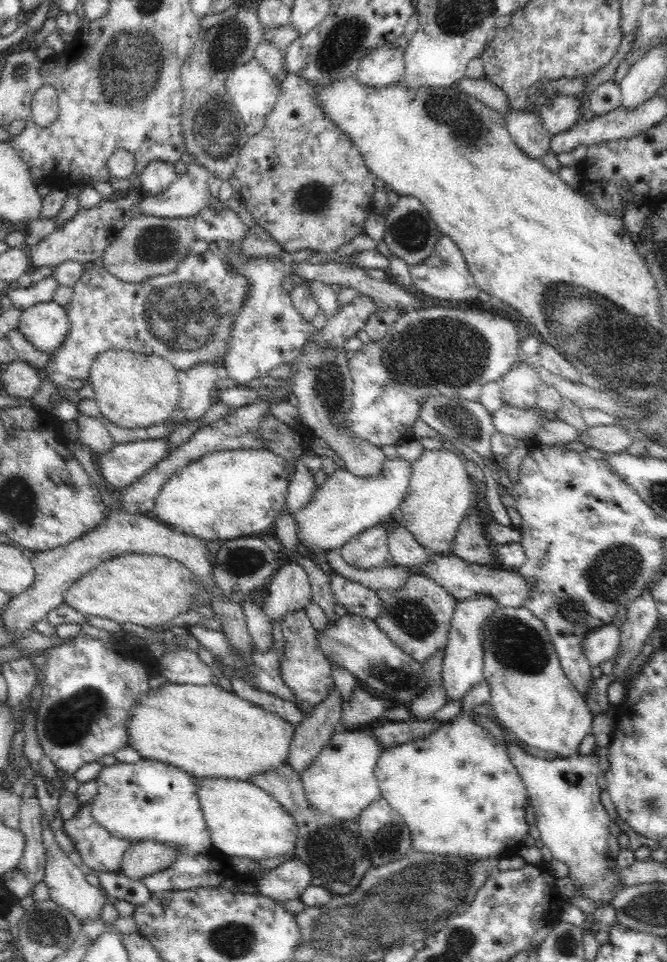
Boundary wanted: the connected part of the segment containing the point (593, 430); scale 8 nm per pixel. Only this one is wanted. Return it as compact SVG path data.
M616 425L591 426L577 436L586 448L596 448L605 453L619 453L627 450L632 444L632 438L626 431Z

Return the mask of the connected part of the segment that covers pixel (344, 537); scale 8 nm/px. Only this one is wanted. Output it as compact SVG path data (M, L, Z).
M387 458L383 476L378 479L358 478L342 468L330 474L323 484L315 488L308 504L293 514L301 554L312 556L341 548L354 536L380 525L386 517L397 514L410 490L410 466L411 463L403 458Z

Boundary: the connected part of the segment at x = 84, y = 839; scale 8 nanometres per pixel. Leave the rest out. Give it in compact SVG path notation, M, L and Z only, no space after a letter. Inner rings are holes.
M91 800L80 806L71 819L64 820L61 827L86 866L93 870L120 871L125 850L132 842L114 838L92 818Z

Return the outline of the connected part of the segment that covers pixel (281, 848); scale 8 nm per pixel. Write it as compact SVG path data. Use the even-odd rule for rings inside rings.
M198 777L195 788L212 844L220 853L256 860L280 856L284 856L285 861L296 858L296 823L265 790L252 781L226 777Z

